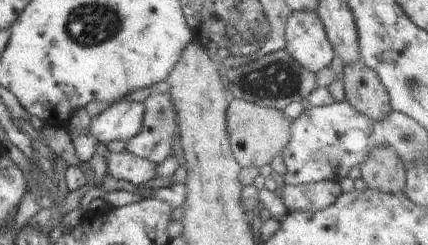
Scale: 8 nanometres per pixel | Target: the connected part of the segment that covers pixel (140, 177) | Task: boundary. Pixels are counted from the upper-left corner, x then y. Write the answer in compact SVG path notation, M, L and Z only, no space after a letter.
M107 150L106 158L107 174L117 177L118 180L140 185L156 178L156 170L159 164L134 156L128 150L121 152Z

